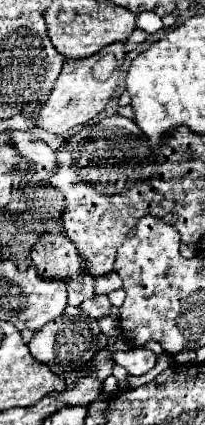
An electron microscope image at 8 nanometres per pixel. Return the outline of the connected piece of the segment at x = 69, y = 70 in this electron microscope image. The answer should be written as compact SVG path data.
M115 41L113 45L107 45L105 49L101 49L99 53L91 55L91 57L85 57L85 59L77 59L77 61L65 61L63 63L63 69L61 69L61 75L57 77L55 85L53 85L53 91L49 95L49 99L45 101L43 109L39 111L35 123L43 129L47 129L49 133L65 133L69 131L71 127L75 125L81 125L81 123L87 123L89 119L93 119L97 113L101 113L107 105L107 101L113 97L113 91L117 87L117 77L115 73L111 73L107 79L97 79L93 69L95 65L105 57L105 55L115 55L115 59L119 61L119 65L123 63L125 59L125 43L121 41Z

